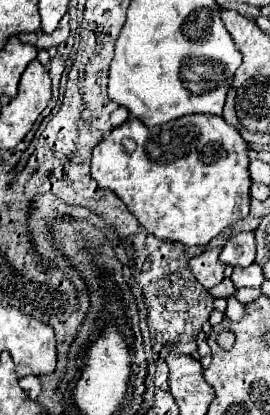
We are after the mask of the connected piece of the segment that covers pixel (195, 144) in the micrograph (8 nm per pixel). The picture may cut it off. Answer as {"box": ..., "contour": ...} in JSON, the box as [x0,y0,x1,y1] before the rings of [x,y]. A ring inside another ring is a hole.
{"box":[92,114,250,246],"contour":[[[192,114],[180,120],[170,120],[156,128],[146,128],[136,118],[128,118],[122,126],[114,128],[106,138],[102,138],[92,150],[92,178],[100,188],[110,188],[122,202],[140,218],[140,224],[156,238],[180,242],[184,246],[206,246],[224,228],[232,226],[236,220],[248,216],[250,208],[250,156],[248,142],[240,132],[230,126],[222,116]]]}

